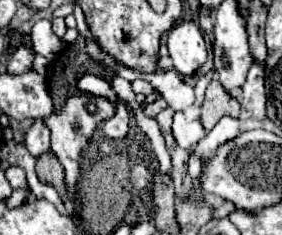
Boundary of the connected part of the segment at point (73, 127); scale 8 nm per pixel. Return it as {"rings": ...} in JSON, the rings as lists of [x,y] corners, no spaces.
{"rings":[[[72,96],[72,98],[68,98],[66,100],[66,104],[62,106],[62,110],[60,112],[54,112],[50,118],[46,118],[44,122],[46,122],[46,126],[50,128],[50,132],[52,132],[52,152],[56,154],[56,158],[60,160],[60,164],[62,164],[62,168],[64,168],[64,172],[66,172],[66,176],[64,176],[64,184],[66,184],[66,194],[68,194],[68,198],[70,200],[74,200],[76,198],[76,192],[78,192],[78,182],[80,182],[80,162],[78,162],[78,158],[80,158],[80,152],[82,152],[82,146],[86,144],[86,140],[92,136],[92,132],[94,132],[94,128],[102,122],[102,120],[106,120],[106,118],[110,118],[112,114],[114,114],[114,110],[116,110],[116,106],[108,100],[108,98],[98,98],[98,112],[96,114],[90,114],[88,110],[86,110],[86,104],[88,104],[88,96]]]}

